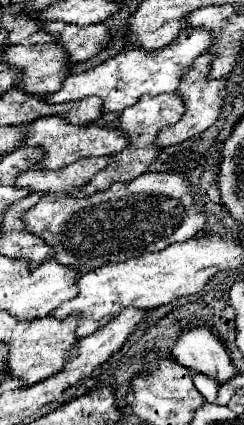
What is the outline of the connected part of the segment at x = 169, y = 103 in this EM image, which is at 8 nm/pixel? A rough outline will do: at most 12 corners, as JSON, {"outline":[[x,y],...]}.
{"outline":[[178,94],[144,96],[116,128],[128,146],[72,196],[90,196],[144,174],[162,126],[184,114]]}

